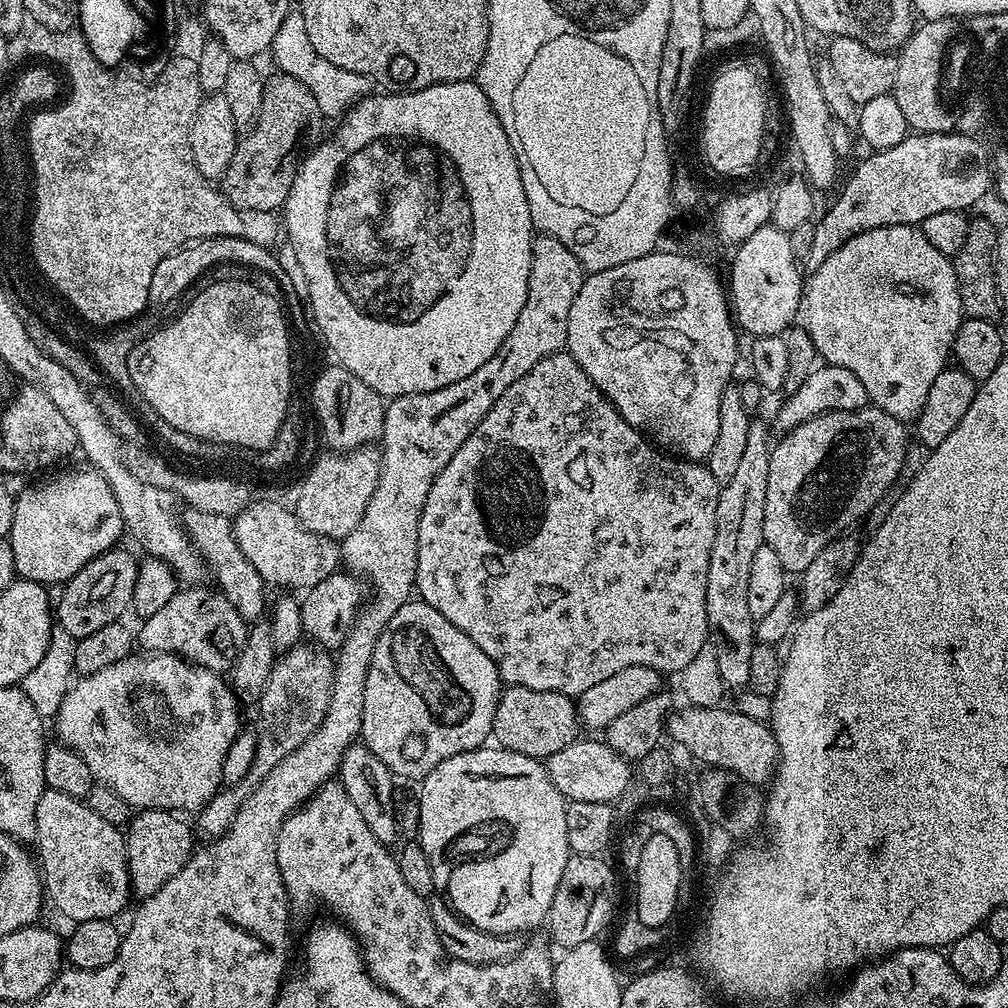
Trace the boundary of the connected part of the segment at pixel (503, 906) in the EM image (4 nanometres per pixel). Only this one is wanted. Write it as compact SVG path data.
M481 746L469 752L454 754L454 758L446 758L446 762L438 762L438 766L434 766L434 770L430 770L430 774L422 777L422 783L419 785L421 788L418 843L422 846L422 850L426 850L426 858L430 858L430 866L437 889L441 893L448 892L444 894L456 915L464 917L468 923L483 932L489 932L495 936L516 936L521 934L520 932L529 931L528 933L531 933L536 930L531 930L531 928L536 928L539 924L541 927L547 921L548 911L554 902L554 890L558 890L558 882L562 882L562 870L566 870L566 862L570 855L566 838L568 804L563 794L558 790L558 786L554 786L554 782L550 782L550 774L541 761L499 746L488 747Z

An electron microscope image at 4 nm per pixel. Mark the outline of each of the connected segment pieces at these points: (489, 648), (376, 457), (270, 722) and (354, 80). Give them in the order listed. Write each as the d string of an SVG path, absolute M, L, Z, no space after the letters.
M561 350L542 358L530 374L522 374L502 398L490 406L486 418L478 422L474 434L458 446L458 454L446 462L442 474L426 494L426 506L418 522L418 570L415 591L438 614L442 614L498 670L508 686L526 686L578 698L590 686L626 670L626 666L650 666L662 674L679 674L710 640L706 618L706 570L710 566L710 546L714 546L718 498L722 485L703 463L681 460L652 443L630 422L618 414L616 407L601 394L598 386L586 378L586 370Z
M365 446L352 452L328 455L332 456L318 457L312 469L305 476L303 473L298 484L296 516L306 530L340 542L362 522L370 498L374 498L380 477L381 453L375 447Z
M315 642L295 644L277 659L268 685L258 701L258 750L254 754L254 766L250 766L250 774L246 774L242 782L217 792L198 813L200 828L208 838L224 835L232 827L234 818L240 813L240 807L246 802L248 795L268 777L270 770L274 770L274 766L278 766L278 762L282 762L286 754L298 750L298 746L302 746L302 742L306 742L306 738L310 738L310 734L314 734L314 730L322 726L330 702L335 669L333 653Z
M298 10L288 13L283 20L282 26L278 28L278 33L274 36L274 42L270 49L277 68L283 75L298 78L300 82L314 98L317 99L319 109L322 110L326 118L332 119L338 115L345 115L355 102L366 96L372 86L371 77L354 74L353 71L343 70L342 67L334 66L332 62L322 58L314 46L311 46L306 38L305 19L302 18Z

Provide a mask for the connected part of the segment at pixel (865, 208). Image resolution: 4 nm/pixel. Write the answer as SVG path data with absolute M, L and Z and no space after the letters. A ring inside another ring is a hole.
M926 132L923 134L909 134L898 146L882 148L861 159L856 165L856 170L849 176L844 184L844 189L836 196L836 201L828 208L824 217L821 215L815 221L814 242L810 246L810 254L806 261L809 273L818 270L838 246L850 242L858 234L866 230L878 230L882 226L902 226L910 224L919 226L926 218L939 214L945 210L974 209L978 198L989 192L985 189L988 175L983 170L983 157L980 150L970 140L959 137L949 137L947 132Z

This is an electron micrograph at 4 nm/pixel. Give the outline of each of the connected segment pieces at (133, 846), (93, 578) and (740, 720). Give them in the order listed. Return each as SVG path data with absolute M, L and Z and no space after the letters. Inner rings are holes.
M146 808L137 811L126 825L128 845L128 877L132 880L132 891L137 897L153 896L192 857L192 832L187 819L166 808Z
M120 546L114 547L109 550L109 552L104 552L98 558L94 558L88 565L86 565L86 567L84 567L82 570L78 570L78 574L76 576L73 576L71 580L67 581L67 583L63 585L62 591L64 591L64 593L61 594L60 600L58 596L58 603L54 608L54 616L58 621L58 627L72 635L76 641L81 640L82 638L86 638L86 634L94 634L94 630L99 630L102 626L110 626L111 624L117 623L117 621L123 617L120 615L122 615L124 611L126 613L129 611L132 602L132 595L134 594L134 582L136 581L138 560L137 557L132 557L130 553L123 552L122 548L123 547Z
M684 706L681 712L679 710L673 711L666 721L667 735L670 740L672 736L673 740L671 743L689 751L695 757L702 758L706 764L716 768L725 768L734 774L738 774L738 778L742 778L746 782L757 786L767 785L778 767L780 758L780 747L774 738L771 727L765 721L755 720L746 714L742 714L735 707L726 707L697 708Z

